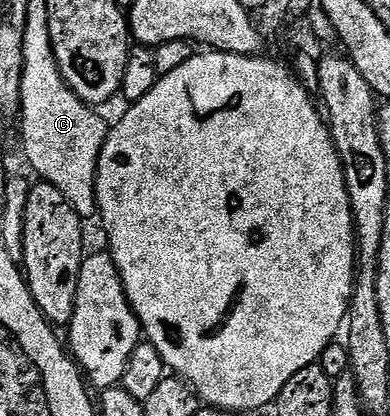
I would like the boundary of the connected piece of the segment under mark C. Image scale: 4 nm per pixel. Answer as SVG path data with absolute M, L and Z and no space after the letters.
M50 29L47 31L26 31L22 37L22 101L20 102L20 113L18 116L18 122L20 122L20 135L24 138L24 146L22 147L23 158L26 159L29 155L32 155L31 161L27 162L27 166L30 168L32 164L36 165L31 169L43 182L54 185L54 189L58 189L62 193L62 197L66 197L66 201L71 207L79 213L81 220L89 221L88 219L95 220L98 212L94 204L93 198L90 194L90 182L93 180L96 172L98 171L98 150L100 146L103 146L105 140L108 139L108 133L110 130L109 124L104 124L104 119L99 115L99 110L93 109L89 104L83 103L81 99L76 96L68 87L68 83L62 77L60 72L59 61L56 60L56 54L54 53L54 45L52 44L52 38L50 37Z

